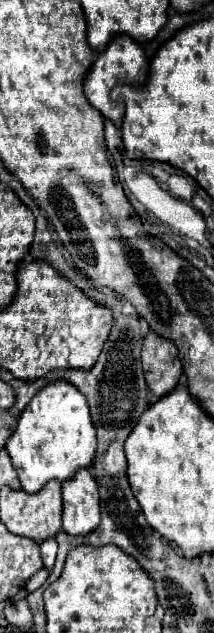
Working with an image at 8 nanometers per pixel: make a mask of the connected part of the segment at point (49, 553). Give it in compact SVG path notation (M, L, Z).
M56 536L46 538L40 546L42 546L42 560L44 560L44 566L46 566L46 568L52 568L52 566L54 566L54 558L56 558L56 550L58 550Z

